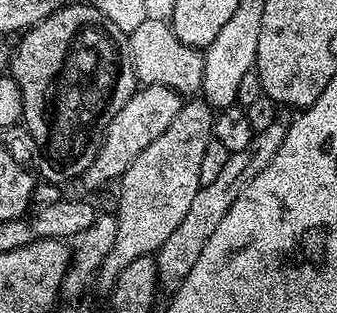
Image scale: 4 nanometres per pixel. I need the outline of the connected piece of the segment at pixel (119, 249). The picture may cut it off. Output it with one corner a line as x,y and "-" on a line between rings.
193,97
182,102
179,113
175,113
175,121
131,161
131,165
121,175
119,186
121,192
117,195
117,209
115,216
117,219
118,232
115,233
115,243
111,246
111,251
103,257
102,265
96,271
95,287
105,293
112,292
115,281
131,261
139,261
139,257
153,255
175,233
175,228
183,221
187,214
187,208
191,206
191,201
195,193
199,193
201,182
199,181
199,165
203,161
203,153
207,150
210,139
213,138
213,120
215,118
214,108
205,102
204,98

